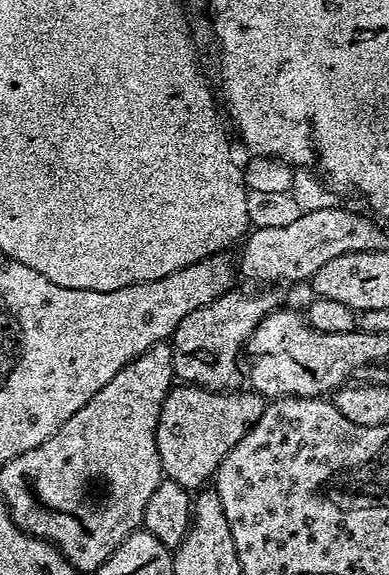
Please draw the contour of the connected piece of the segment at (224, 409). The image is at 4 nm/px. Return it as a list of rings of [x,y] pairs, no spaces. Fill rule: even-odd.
[[[180,383],[168,392],[155,427],[157,454],[166,479],[188,490],[199,490],[206,480],[208,483],[214,477],[225,454],[241,440],[265,407],[264,397],[254,391],[235,391],[239,390],[213,392],[195,384]]]

